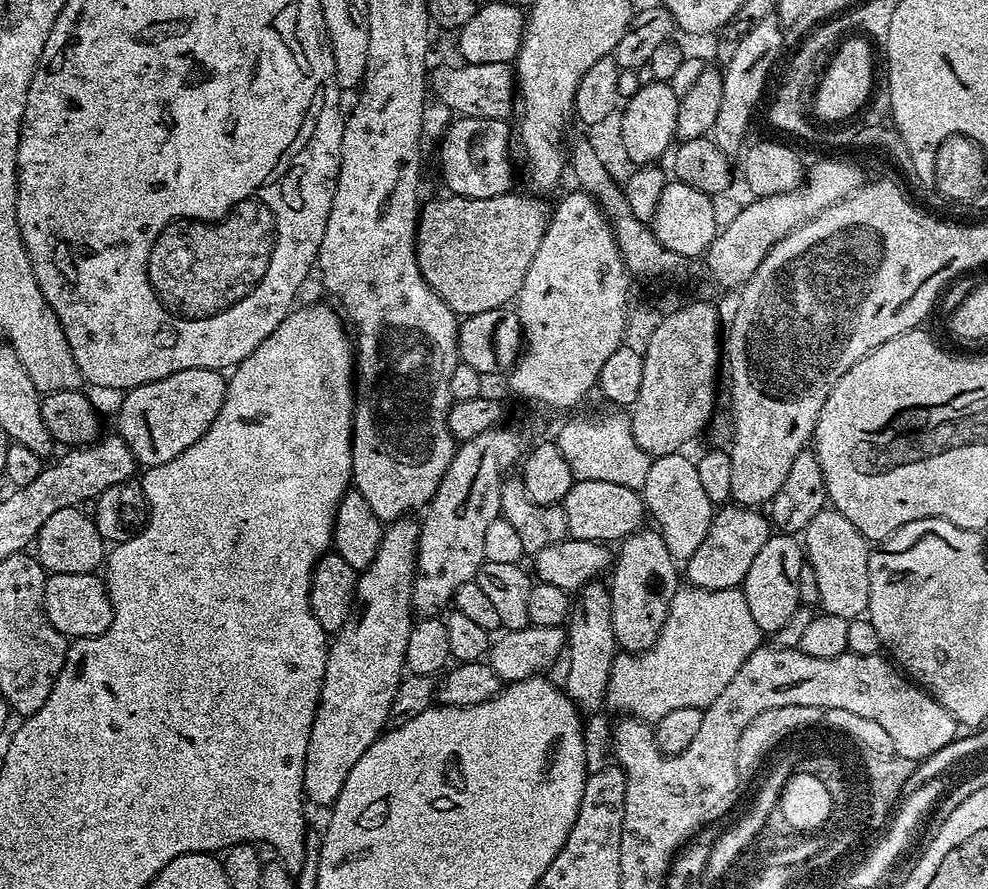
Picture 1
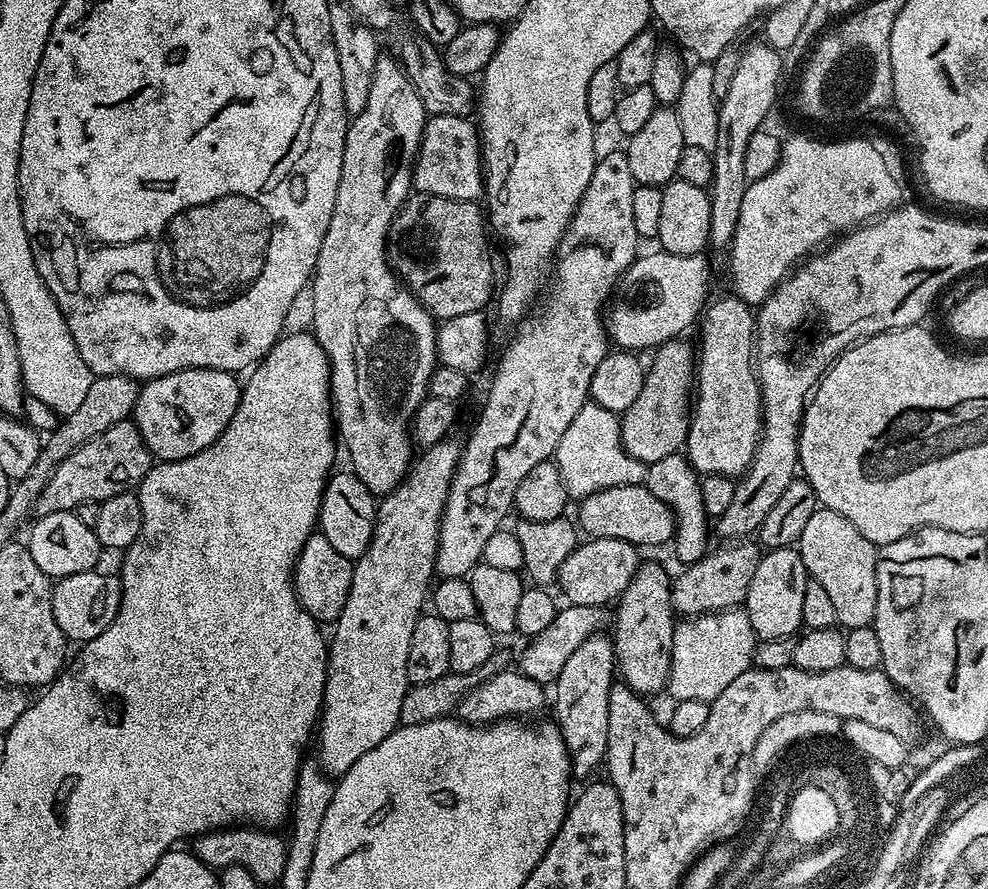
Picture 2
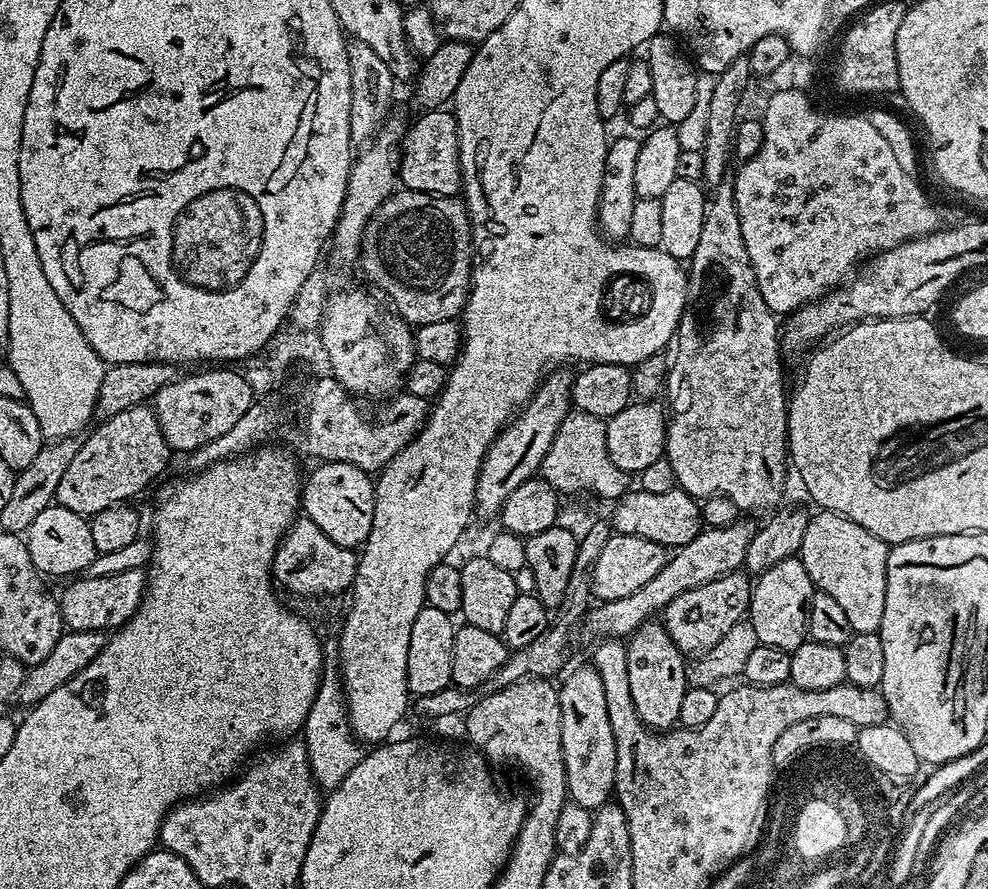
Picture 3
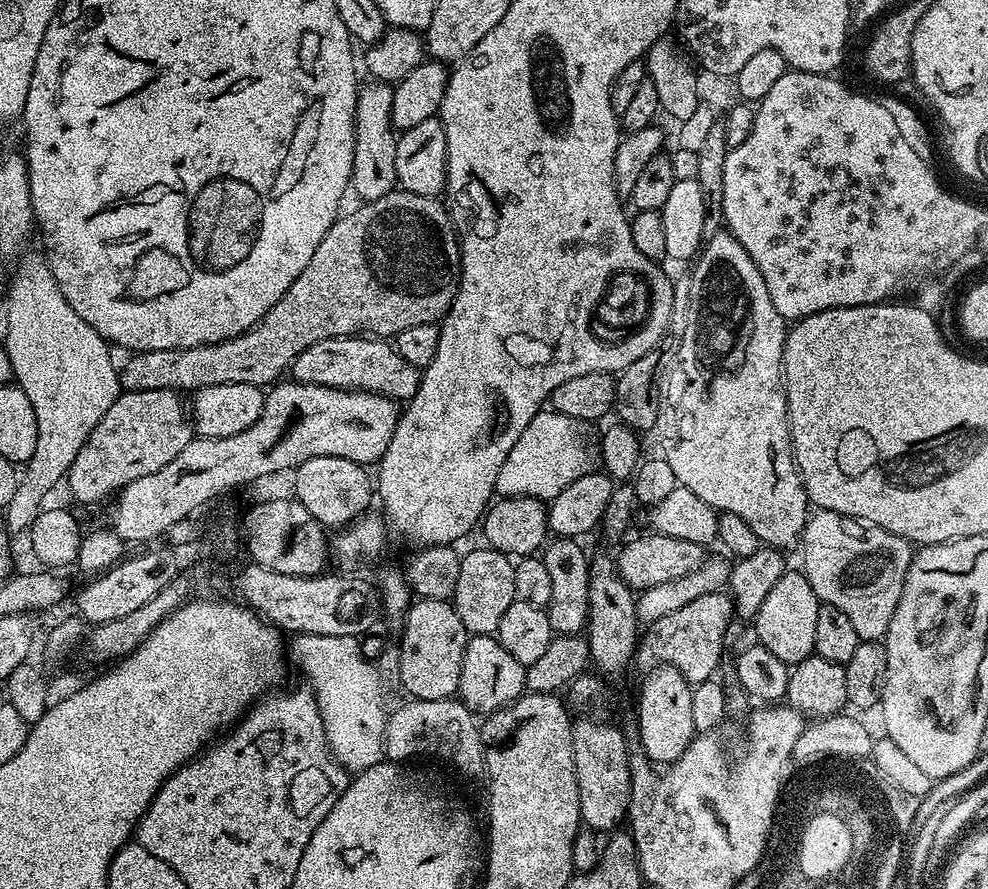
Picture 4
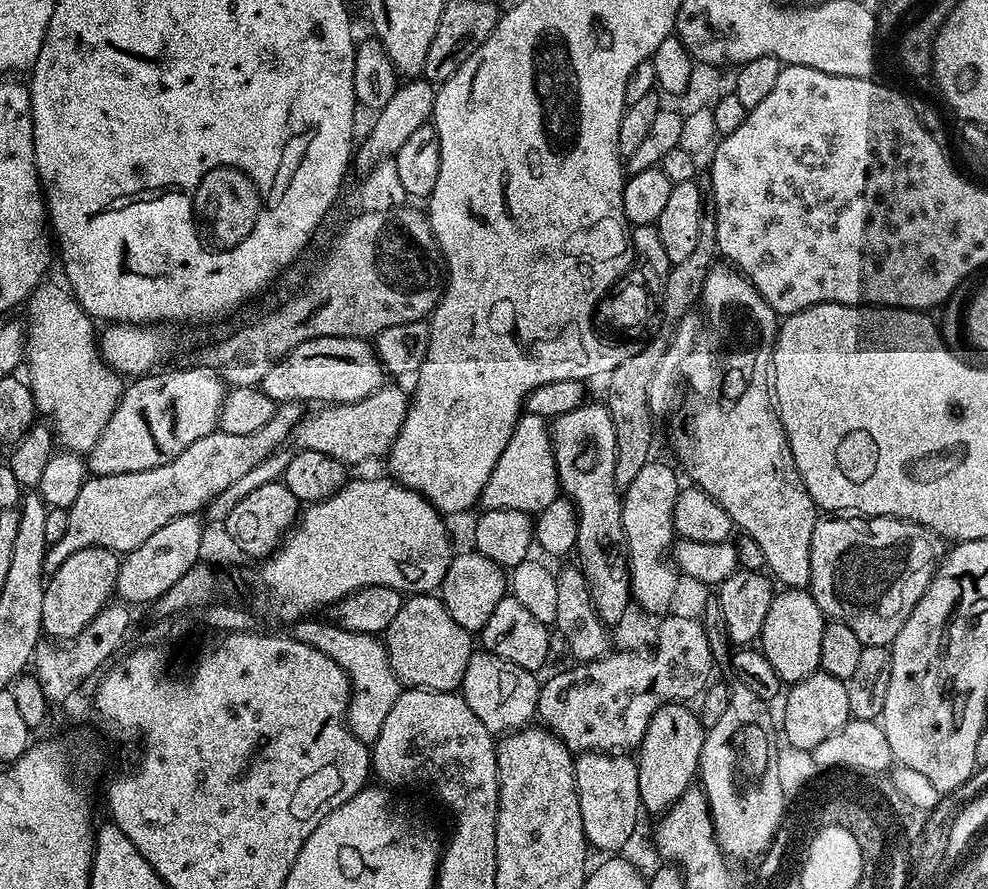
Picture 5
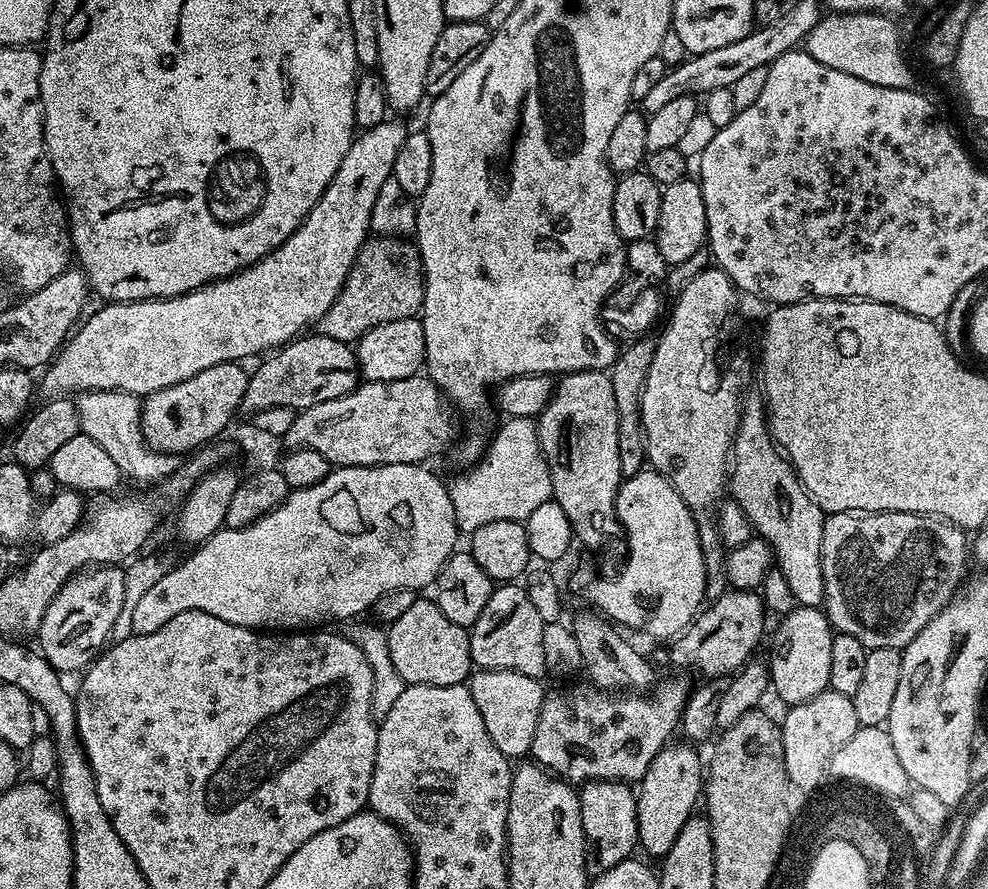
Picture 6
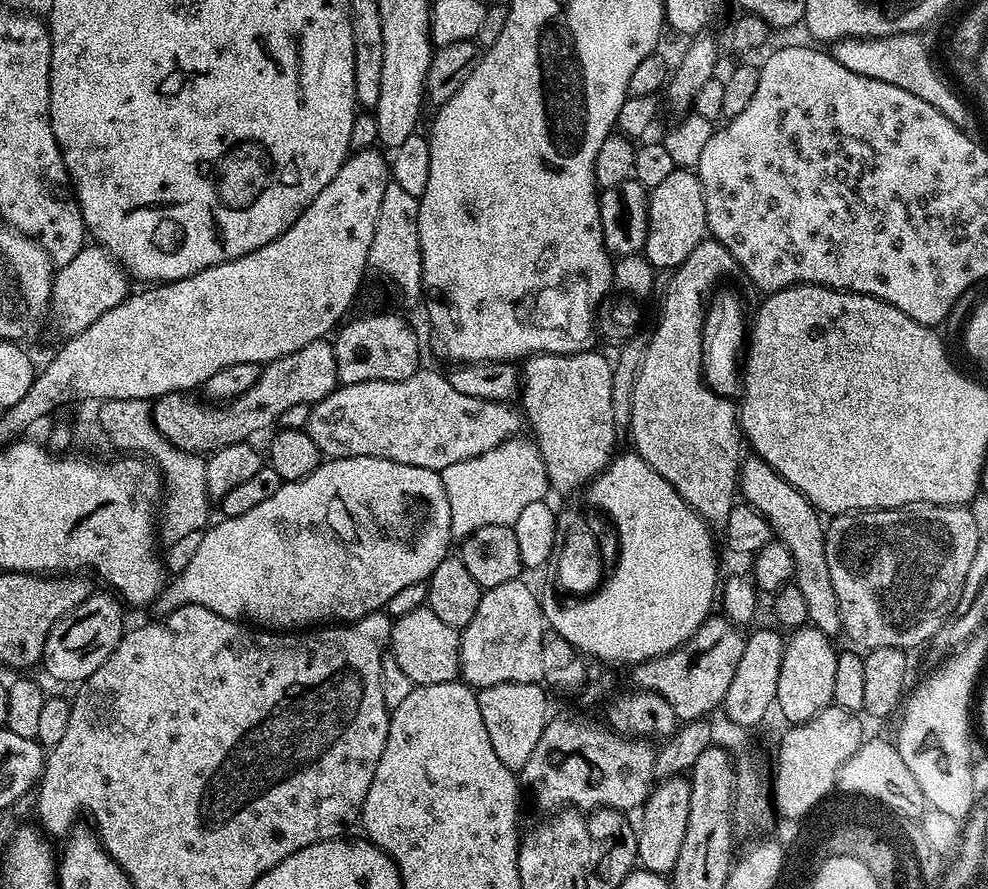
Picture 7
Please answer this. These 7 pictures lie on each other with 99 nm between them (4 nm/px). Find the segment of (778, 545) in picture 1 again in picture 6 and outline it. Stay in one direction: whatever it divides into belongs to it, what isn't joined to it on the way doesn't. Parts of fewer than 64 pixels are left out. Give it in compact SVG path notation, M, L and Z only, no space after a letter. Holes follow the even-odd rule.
M795 607L791 612L786 613L783 618L779 621L780 624L776 628L776 633L772 636L772 672L770 671L770 688L774 693L777 692L782 699L785 700L785 705L791 706L793 704L801 704L806 702L810 698L814 698L818 694L829 691L828 683L830 682L830 642L834 635L834 629L830 621L828 620L828 613L821 610L820 608L802 608Z

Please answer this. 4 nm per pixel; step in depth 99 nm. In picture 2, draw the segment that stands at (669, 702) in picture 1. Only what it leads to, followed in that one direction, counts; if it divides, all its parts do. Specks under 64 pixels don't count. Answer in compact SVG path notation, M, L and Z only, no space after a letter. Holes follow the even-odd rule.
M740 606L681 619L672 639L672 669L668 675L667 695L672 695L673 701L716 700L738 674L753 667L757 643L758 637L750 626L748 613Z

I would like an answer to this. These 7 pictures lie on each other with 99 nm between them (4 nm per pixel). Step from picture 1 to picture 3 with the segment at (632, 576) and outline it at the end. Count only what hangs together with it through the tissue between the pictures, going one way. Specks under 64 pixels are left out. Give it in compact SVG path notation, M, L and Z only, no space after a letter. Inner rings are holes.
M645 622L626 640L626 663L630 673L630 698L634 702L634 710L638 718L653 730L672 730L678 724L678 710L682 710L682 694L690 687L688 678L689 665L683 652L674 646L670 634L660 622Z

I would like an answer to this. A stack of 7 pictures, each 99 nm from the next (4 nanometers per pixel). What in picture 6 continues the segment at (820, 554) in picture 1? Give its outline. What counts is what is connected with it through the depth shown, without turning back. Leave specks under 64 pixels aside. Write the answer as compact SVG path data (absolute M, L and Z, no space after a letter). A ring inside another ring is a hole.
M834 512L824 517L822 530L822 578L824 579L823 611L828 613L828 620L836 632L850 634L858 638L864 647L903 649L944 607L951 602L965 579L964 567L970 564L970 540L965 529L939 516L923 516L921 512Z

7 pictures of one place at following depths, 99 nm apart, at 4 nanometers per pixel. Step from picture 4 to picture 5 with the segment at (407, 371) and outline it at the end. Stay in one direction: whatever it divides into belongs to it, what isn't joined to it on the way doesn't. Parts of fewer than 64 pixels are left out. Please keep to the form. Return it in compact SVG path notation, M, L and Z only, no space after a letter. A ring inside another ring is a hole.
M319 336L310 342L302 342L302 346L294 346L294 350L290 350L290 354L286 354L274 366L270 366L266 378L262 378L262 382L258 387L262 389L268 397L280 404L291 404L293 402L305 402L304 400L320 400L321 405L325 404L349 404L350 402L358 402L362 398L366 398L370 394L374 394L386 384L386 373L384 367L380 365L380 360L376 357L375 347L367 339L359 336Z

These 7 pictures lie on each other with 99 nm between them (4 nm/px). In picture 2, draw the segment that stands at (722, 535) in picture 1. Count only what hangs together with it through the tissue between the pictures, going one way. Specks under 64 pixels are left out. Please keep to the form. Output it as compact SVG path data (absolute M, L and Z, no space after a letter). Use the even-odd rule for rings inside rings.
M752 542L725 543L728 544L725 548L716 548L713 552L705 551L701 560L687 565L683 569L684 573L680 577L677 575L672 582L673 609L681 617L691 618L743 605L762 555L761 549L755 543L748 543Z

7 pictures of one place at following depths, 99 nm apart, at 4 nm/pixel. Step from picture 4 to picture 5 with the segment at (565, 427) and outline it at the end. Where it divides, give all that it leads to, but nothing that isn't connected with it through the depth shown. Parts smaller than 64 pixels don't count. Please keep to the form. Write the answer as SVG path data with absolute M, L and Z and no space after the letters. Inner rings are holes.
M525 411L514 426L514 434L510 434L510 442L506 442L506 450L502 450L502 458L498 458L498 466L494 466L494 474L490 474L490 482L486 482L482 490L480 504L485 509L505 508L539 514L560 495L549 421Z

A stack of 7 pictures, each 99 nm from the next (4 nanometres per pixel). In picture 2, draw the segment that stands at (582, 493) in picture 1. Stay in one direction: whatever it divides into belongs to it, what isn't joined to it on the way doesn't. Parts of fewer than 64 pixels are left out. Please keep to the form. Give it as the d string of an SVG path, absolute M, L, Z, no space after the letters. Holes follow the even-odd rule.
M644 484L603 488L583 497L579 504L579 527L583 531L585 528L587 535L592 538L622 538L622 542L630 542L644 549L656 548L667 540L669 543L676 534L672 513L663 502L654 498L654 494Z

